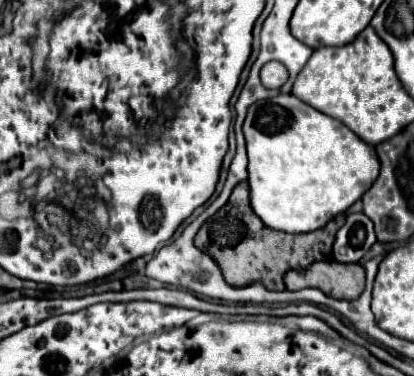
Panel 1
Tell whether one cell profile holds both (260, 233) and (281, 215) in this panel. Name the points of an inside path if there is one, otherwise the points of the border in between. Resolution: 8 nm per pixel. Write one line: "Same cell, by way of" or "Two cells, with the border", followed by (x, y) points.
Two cells, with the border (248, 182), (253, 211), (261, 218), (265, 225), (279, 231), (292, 234), (316, 231), (326, 227), (326, 224), (337, 215), (346, 214)

